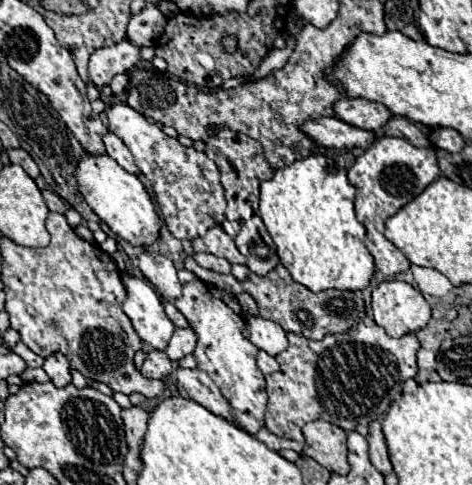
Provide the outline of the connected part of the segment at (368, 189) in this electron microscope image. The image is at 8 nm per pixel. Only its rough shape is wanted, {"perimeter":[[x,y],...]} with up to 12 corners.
{"perimeter":[[378,138],[348,180],[382,274],[410,268],[386,218],[438,176],[434,150]]}

